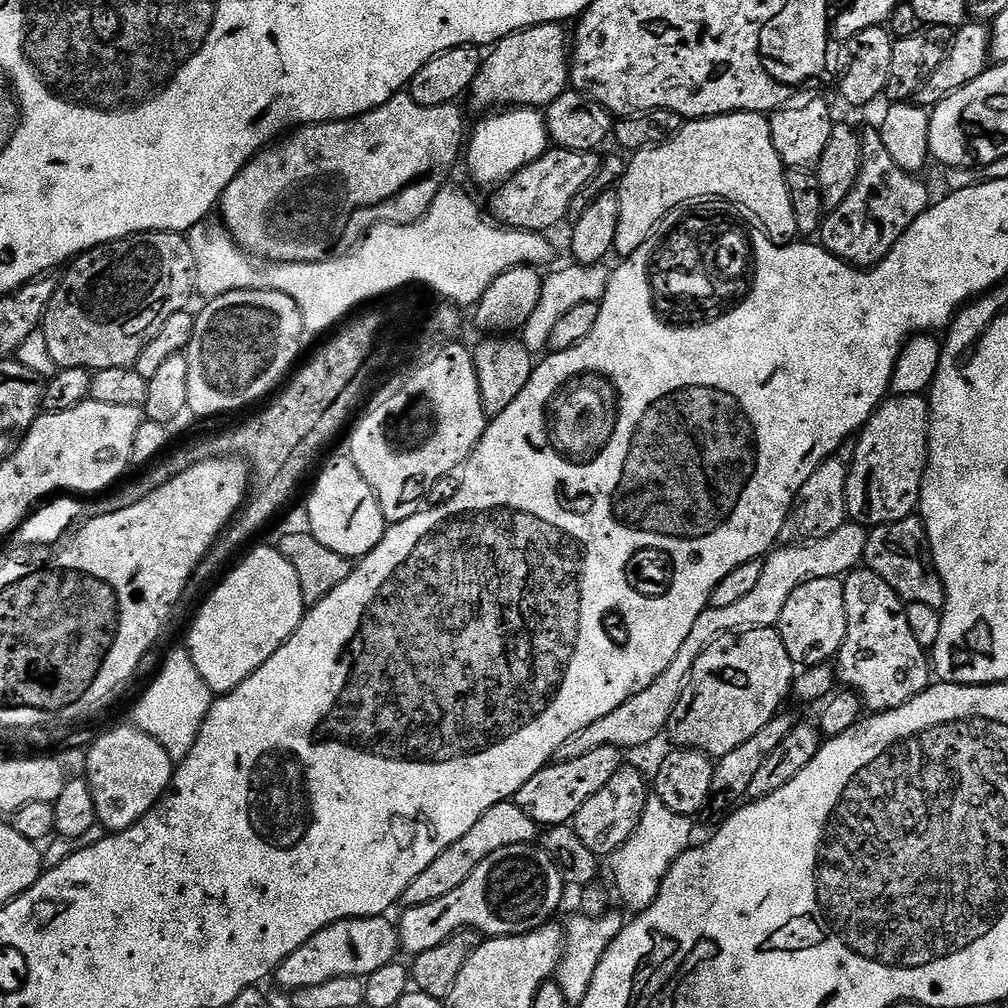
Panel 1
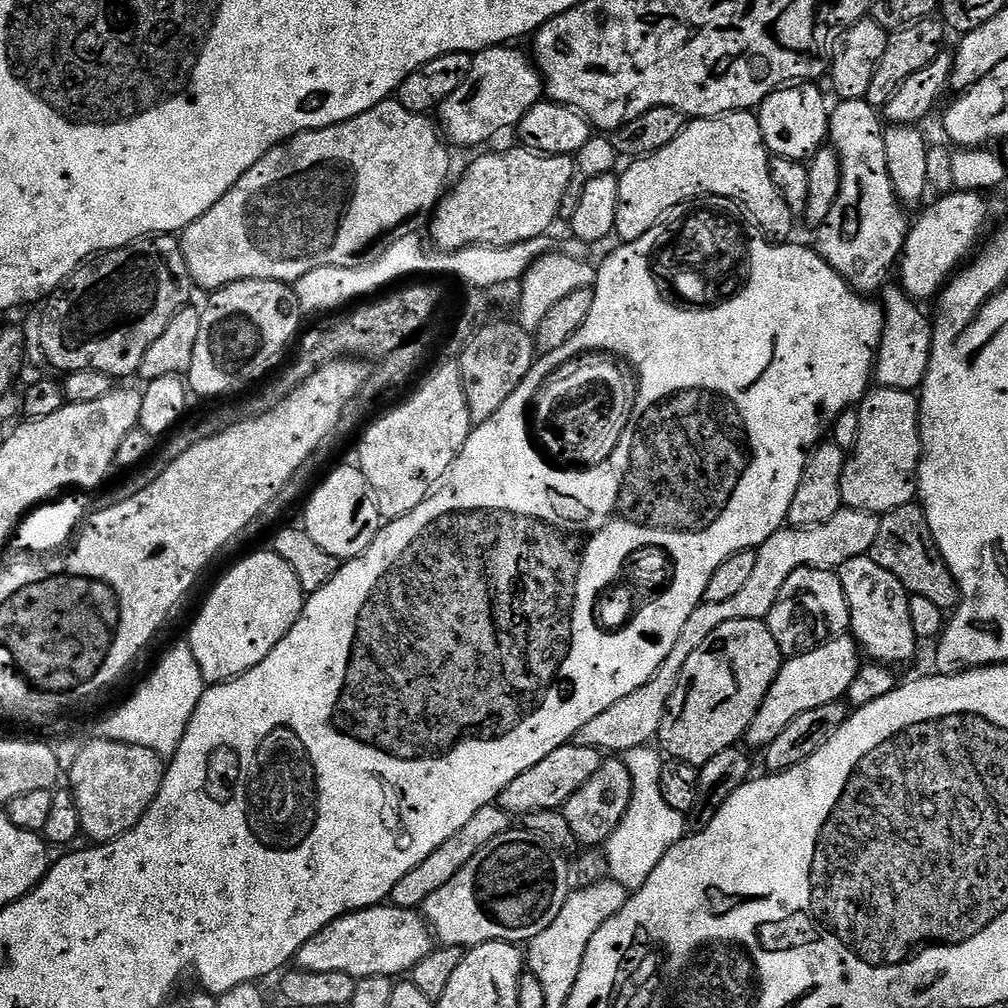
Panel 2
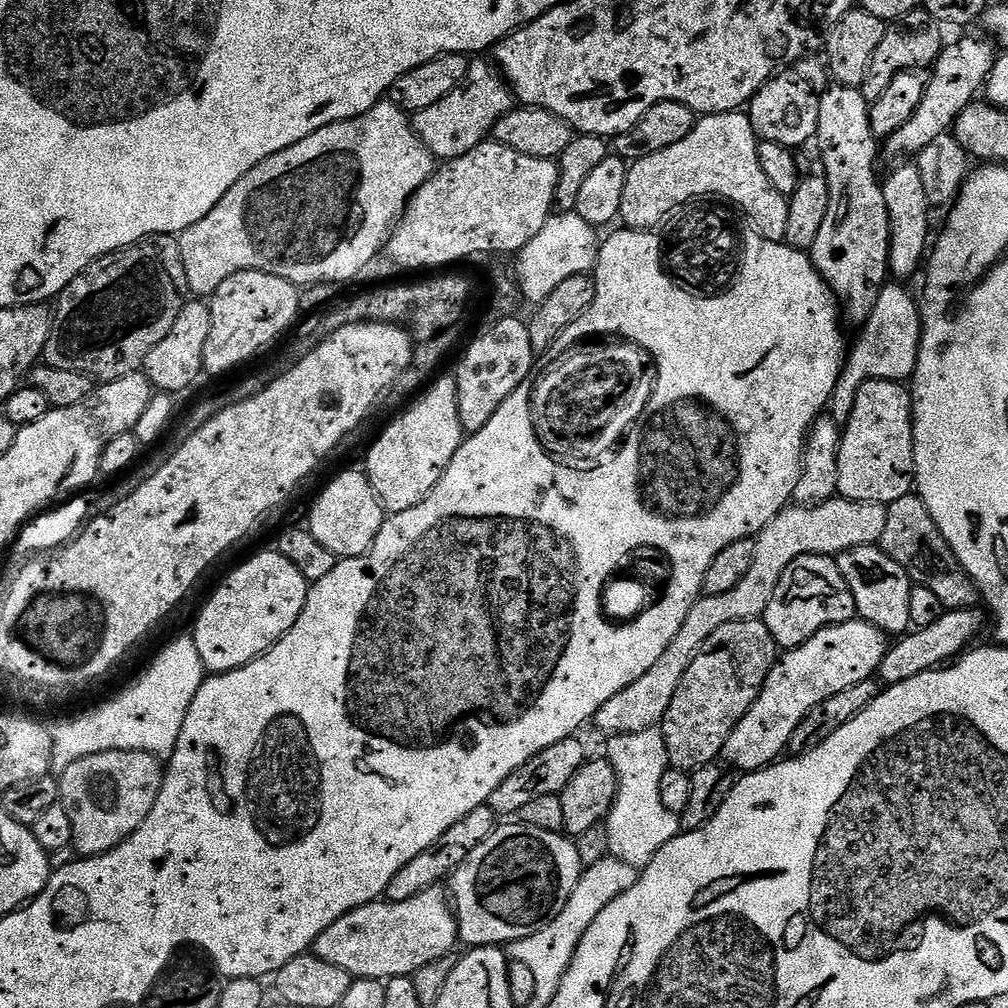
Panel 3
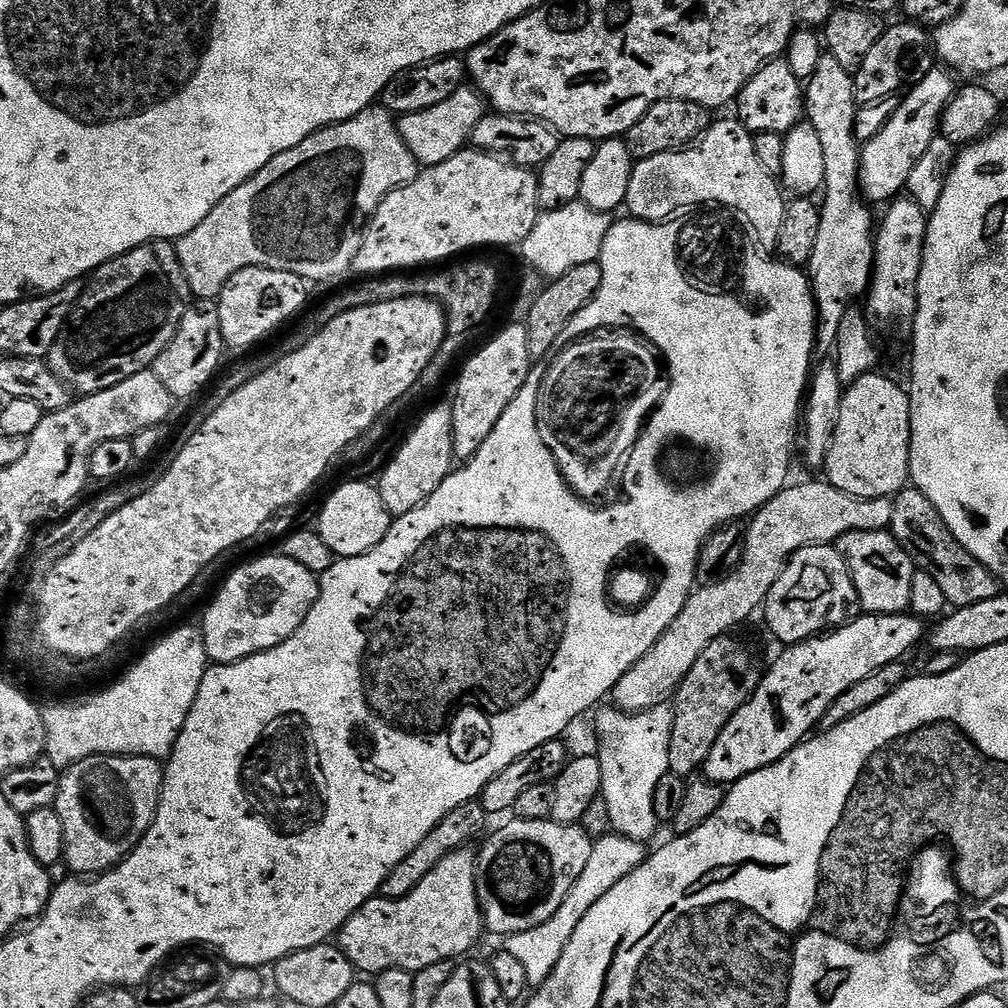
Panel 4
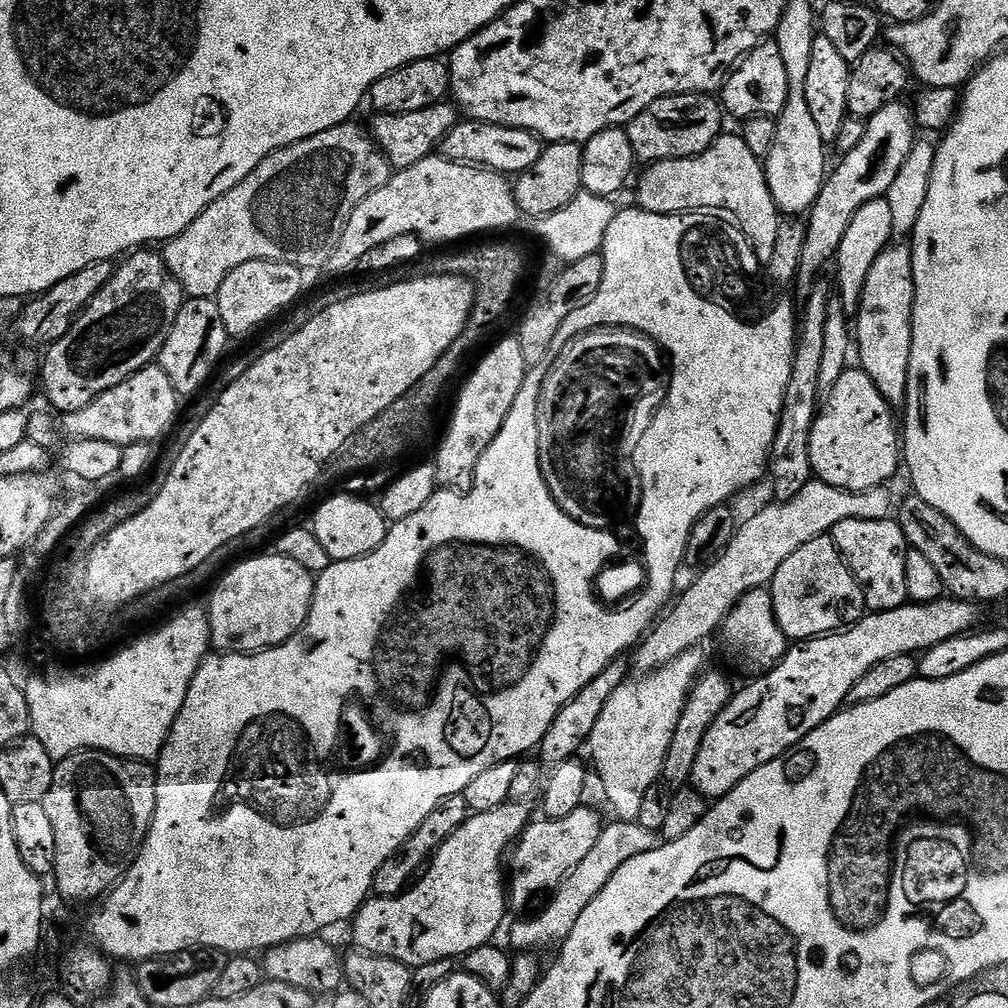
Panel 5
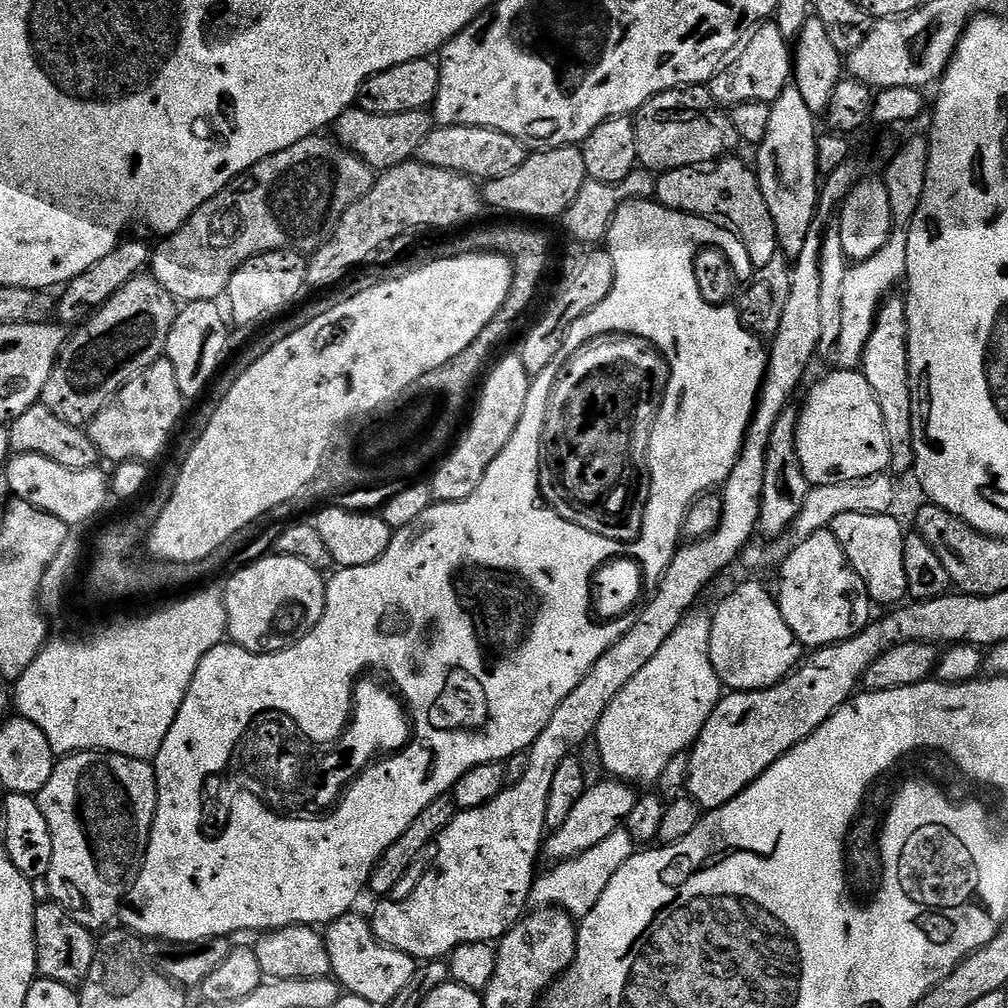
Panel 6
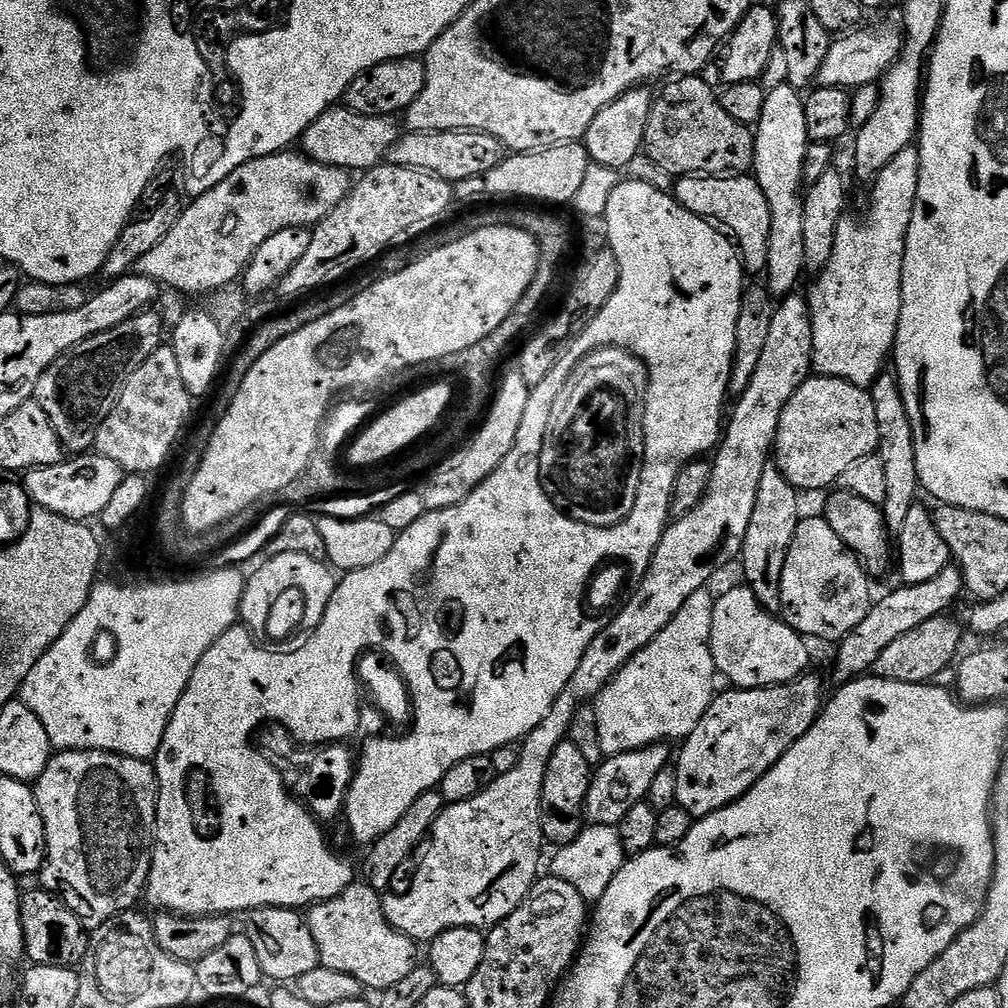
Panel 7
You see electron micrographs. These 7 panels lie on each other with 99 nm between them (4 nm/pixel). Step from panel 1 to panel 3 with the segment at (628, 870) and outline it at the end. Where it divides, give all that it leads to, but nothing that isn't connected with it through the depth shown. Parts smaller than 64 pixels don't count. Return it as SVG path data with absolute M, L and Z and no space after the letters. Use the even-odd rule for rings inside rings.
M655 727L638 734L614 736L607 742L606 759L618 774L618 794L606 821L608 851L622 862L630 862L630 866L642 870L666 842L682 831L679 816L666 810L662 798L658 798L658 782L662 782L662 774L670 767L664 733Z

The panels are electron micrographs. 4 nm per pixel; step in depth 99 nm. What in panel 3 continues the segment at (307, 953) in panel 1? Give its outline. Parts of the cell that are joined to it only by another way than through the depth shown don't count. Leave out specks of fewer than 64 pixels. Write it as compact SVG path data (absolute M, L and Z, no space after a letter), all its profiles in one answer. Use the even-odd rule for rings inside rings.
M437 886L414 898L406 898L406 902L373 902L338 918L334 926L327 928L316 939L314 955L333 963L334 966L342 966L342 970L346 970L353 978L387 982L396 976L411 977L418 970L422 970L422 966L449 955L453 951L452 947L457 947L459 934L456 913L450 903L449 893L443 887Z

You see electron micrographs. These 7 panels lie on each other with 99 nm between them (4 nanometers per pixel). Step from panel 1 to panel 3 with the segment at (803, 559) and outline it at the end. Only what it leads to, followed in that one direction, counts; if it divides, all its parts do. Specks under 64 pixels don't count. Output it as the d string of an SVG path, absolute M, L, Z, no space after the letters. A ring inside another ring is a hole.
M833 498L824 504L816 504L812 508L803 506L789 506L784 508L768 523L760 535L755 537L754 563L750 571L730 594L721 596L701 595L696 605L686 614L686 622L682 622L682 630L674 634L674 642L666 646L662 658L638 678L622 694L614 694L602 710L598 710L594 724L602 731L608 732L609 737L622 734L638 734L642 730L650 730L663 725L666 710L670 710L670 702L674 693L678 691L678 682L682 682L682 674L690 666L693 656L700 651L701 646L726 622L742 622L743 620L761 619L770 606L770 598L774 598L774 590L778 590L778 582L782 574L794 562L803 556L831 556L833 558L841 552L866 546L879 545L882 530L886 530L887 507L883 504L870 502L854 502L843 498Z

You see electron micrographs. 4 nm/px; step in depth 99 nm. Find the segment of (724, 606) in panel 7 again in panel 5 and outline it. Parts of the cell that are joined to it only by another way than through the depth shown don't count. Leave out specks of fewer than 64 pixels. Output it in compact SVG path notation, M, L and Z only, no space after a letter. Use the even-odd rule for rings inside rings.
M766 588L747 592L732 608L720 627L720 639L729 656L751 674L769 672L781 661L790 647L790 642L777 622L773 612L772 593Z

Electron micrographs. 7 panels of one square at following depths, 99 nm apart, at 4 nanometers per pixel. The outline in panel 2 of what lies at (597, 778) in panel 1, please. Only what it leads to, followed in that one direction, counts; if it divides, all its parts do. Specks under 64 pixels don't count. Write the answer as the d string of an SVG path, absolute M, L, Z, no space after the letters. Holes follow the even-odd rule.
M576 743L563 744L554 750L538 766L530 766L526 774L518 774L506 790L502 790L498 806L510 818L523 818L526 814L537 812L538 810L560 810L563 809L565 802L574 798L590 778L598 771L598 766L602 766L605 757L598 748L587 748L578 746Z

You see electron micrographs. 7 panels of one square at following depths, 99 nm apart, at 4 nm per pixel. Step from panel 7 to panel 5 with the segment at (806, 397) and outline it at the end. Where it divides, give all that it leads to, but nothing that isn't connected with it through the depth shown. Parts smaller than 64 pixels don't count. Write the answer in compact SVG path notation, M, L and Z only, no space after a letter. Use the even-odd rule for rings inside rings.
M849 366L845 368L844 372L840 375L840 381L838 381L832 389L827 393L826 399L821 403L820 410L816 414L816 421L814 422L814 426L812 427L812 433L810 434L810 462L812 463L812 475L817 480L821 480L823 484L829 484L830 486L834 486L835 488L841 488L842 490L846 490L847 492L865 492L866 490L870 490L871 488L883 488L885 485L889 483L888 479L891 478L892 475L896 472L896 467L901 467L902 464L902 432L898 427L898 420L896 424L896 416L897 413L890 407L890 405L886 402L886 398L882 398L882 394L878 390L878 386L874 386L874 382L870 382L870 378L861 370L859 366Z

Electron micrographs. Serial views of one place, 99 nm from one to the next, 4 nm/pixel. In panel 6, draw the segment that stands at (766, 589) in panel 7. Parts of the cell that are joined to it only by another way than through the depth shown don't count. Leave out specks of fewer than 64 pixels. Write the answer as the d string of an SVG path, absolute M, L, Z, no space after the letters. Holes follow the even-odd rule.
M789 406L782 410L778 422L774 422L774 430L770 430L770 446L766 454L766 482L762 486L760 499L760 527L761 533L780 538L792 527L792 523L802 510L802 502L806 502L810 485L806 474L802 470L802 462L798 458L796 445L796 431L800 421L800 408Z

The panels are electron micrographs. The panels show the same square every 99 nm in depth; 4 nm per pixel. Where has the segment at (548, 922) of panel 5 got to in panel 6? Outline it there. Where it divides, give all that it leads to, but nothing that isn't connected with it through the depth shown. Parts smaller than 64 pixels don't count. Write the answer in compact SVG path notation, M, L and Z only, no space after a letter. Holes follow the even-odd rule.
M618 827L614 834L602 838L602 842L598 842L596 846L590 846L585 852L571 856L568 860L553 863L549 872L541 871L532 882L528 904L556 905L565 908L573 918L583 918L590 914L590 910L594 910L594 906L598 906L598 898L602 898L606 886L610 886L610 878L614 878L614 874L618 874L618 870L622 870L622 866L626 866L626 862L635 856L637 851L636 839L628 833L627 827Z

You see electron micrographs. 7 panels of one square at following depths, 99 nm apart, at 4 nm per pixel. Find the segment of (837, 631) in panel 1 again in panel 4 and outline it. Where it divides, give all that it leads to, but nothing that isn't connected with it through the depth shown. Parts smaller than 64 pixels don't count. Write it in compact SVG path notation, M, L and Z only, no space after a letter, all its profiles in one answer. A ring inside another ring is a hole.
M815 544L788 559L762 605L762 616L768 619L769 630L781 640L781 645L791 646L853 619L859 608L860 599L839 547Z

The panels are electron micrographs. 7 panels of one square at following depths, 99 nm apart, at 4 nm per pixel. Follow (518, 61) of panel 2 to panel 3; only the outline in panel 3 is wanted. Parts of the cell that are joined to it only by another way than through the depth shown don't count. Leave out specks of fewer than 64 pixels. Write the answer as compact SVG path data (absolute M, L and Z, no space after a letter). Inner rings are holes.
M484 58L469 63L468 77L459 84L442 102L426 110L411 113L412 129L422 138L426 150L440 162L457 160L462 154L470 154L474 146L485 143L491 137L498 118L502 118L514 107L514 97L508 81L504 79L495 63L487 64Z

